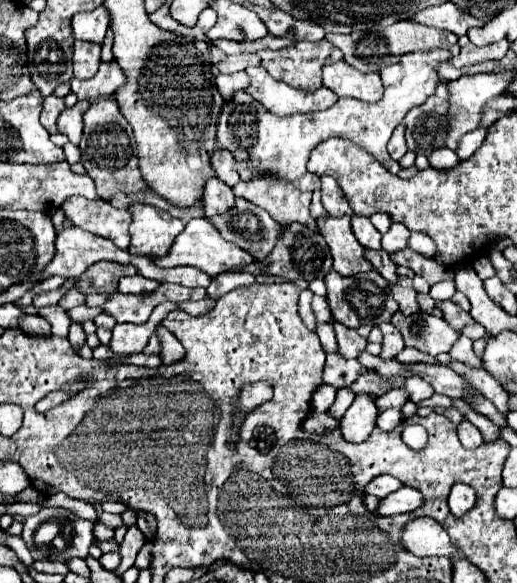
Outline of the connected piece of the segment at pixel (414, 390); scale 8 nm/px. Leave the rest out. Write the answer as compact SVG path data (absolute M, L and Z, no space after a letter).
M408 377L408 379L404 379L404 383L400 385L400 389L404 389L408 393L408 399L414 401L414 403L418 403L418 401L428 399L428 397L434 395L430 383L426 383L420 377Z

